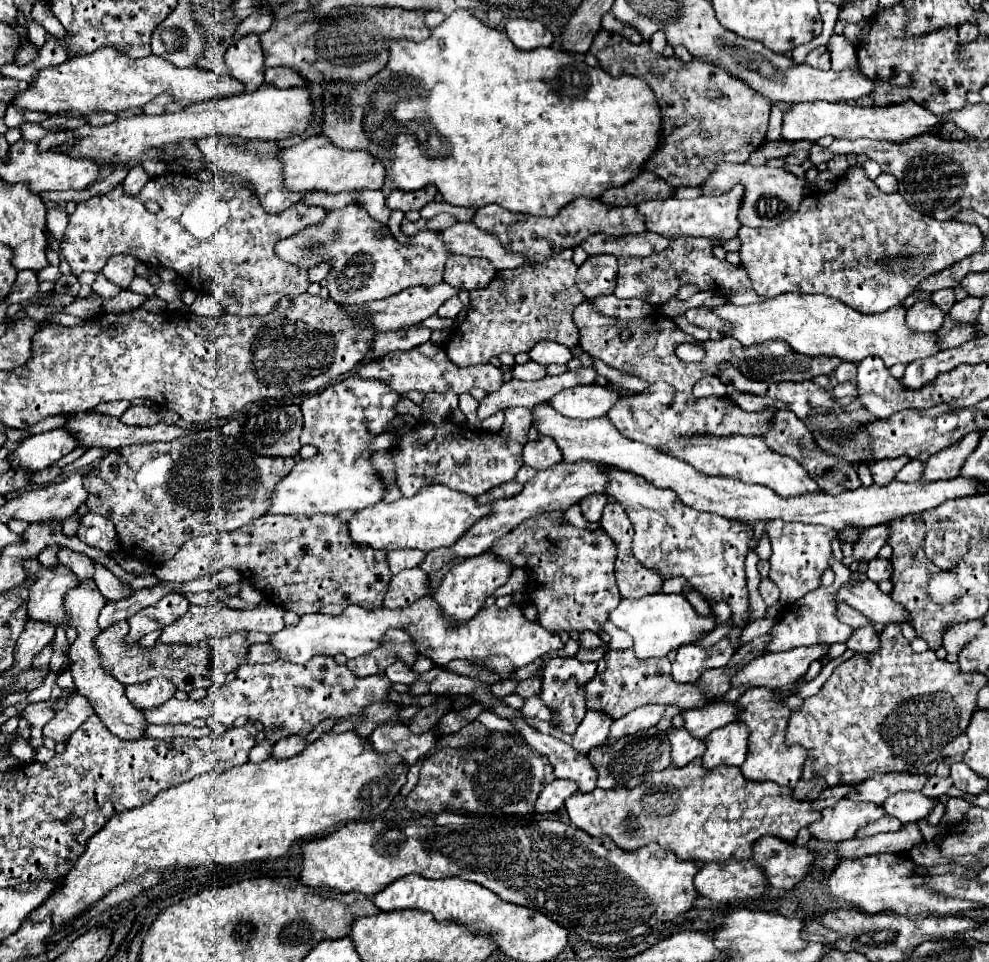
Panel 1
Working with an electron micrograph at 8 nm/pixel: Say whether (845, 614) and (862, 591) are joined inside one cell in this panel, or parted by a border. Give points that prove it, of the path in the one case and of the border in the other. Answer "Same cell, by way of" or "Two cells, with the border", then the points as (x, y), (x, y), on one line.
Two cells, with the border (837, 605), (852, 606), (855, 610), (861, 612), (861, 614), (864, 614), (870, 620), (870, 623)

